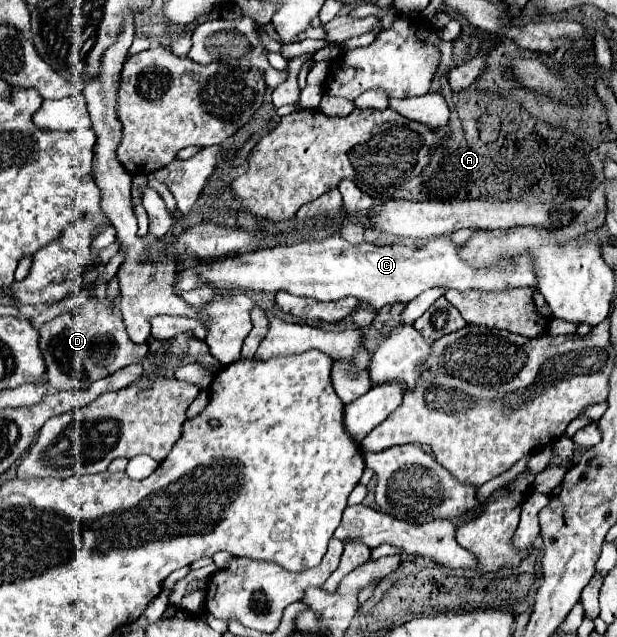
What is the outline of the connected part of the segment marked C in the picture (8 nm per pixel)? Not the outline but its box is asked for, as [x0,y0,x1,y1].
[177,235,537,311]

